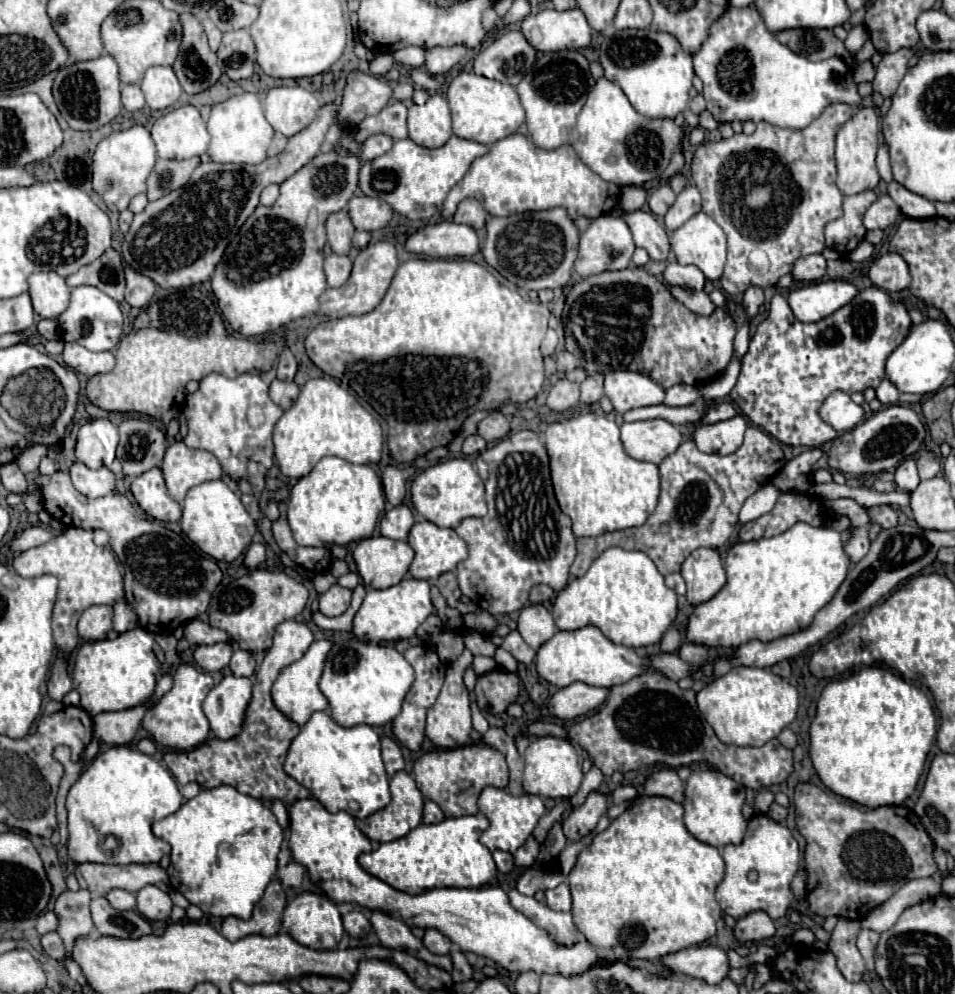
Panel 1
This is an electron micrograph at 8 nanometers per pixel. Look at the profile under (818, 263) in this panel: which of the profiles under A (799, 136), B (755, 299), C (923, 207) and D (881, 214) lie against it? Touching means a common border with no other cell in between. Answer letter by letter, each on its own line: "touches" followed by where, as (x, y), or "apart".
A: touches (803, 257)
B: apart
C: apart
D: apart

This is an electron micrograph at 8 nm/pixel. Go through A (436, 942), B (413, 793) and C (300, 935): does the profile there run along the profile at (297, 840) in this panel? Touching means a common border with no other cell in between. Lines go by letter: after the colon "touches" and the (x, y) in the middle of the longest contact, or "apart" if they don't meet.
A: touches (441, 934)
B: touches (363, 833)
C: touches (330, 898)

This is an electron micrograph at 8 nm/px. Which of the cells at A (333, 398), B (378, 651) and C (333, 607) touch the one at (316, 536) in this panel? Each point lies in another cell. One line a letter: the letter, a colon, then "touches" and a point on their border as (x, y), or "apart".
A: touches (336, 457)
B: apart
C: apart

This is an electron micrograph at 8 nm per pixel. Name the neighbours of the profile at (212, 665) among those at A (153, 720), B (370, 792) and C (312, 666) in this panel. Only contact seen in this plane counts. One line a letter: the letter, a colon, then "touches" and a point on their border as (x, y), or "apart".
A: touches (200, 667)
B: apart
C: apart

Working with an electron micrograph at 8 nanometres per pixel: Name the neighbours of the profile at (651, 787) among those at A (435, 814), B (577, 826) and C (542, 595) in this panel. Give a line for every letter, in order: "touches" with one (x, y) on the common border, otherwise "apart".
A: apart
B: apart
C: apart

